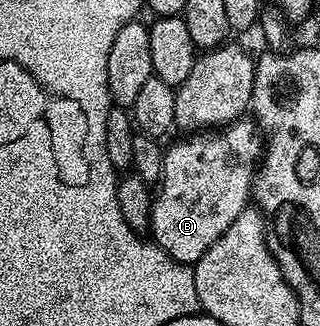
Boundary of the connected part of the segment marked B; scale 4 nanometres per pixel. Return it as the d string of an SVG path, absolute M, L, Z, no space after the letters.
M242 119L216 131L198 131L182 138L170 149L168 146L161 158L161 176L153 197L148 232L153 244L171 255L171 259L192 266L205 254L207 247L239 219L243 210L250 208L253 178L263 156L263 137L252 120Z

